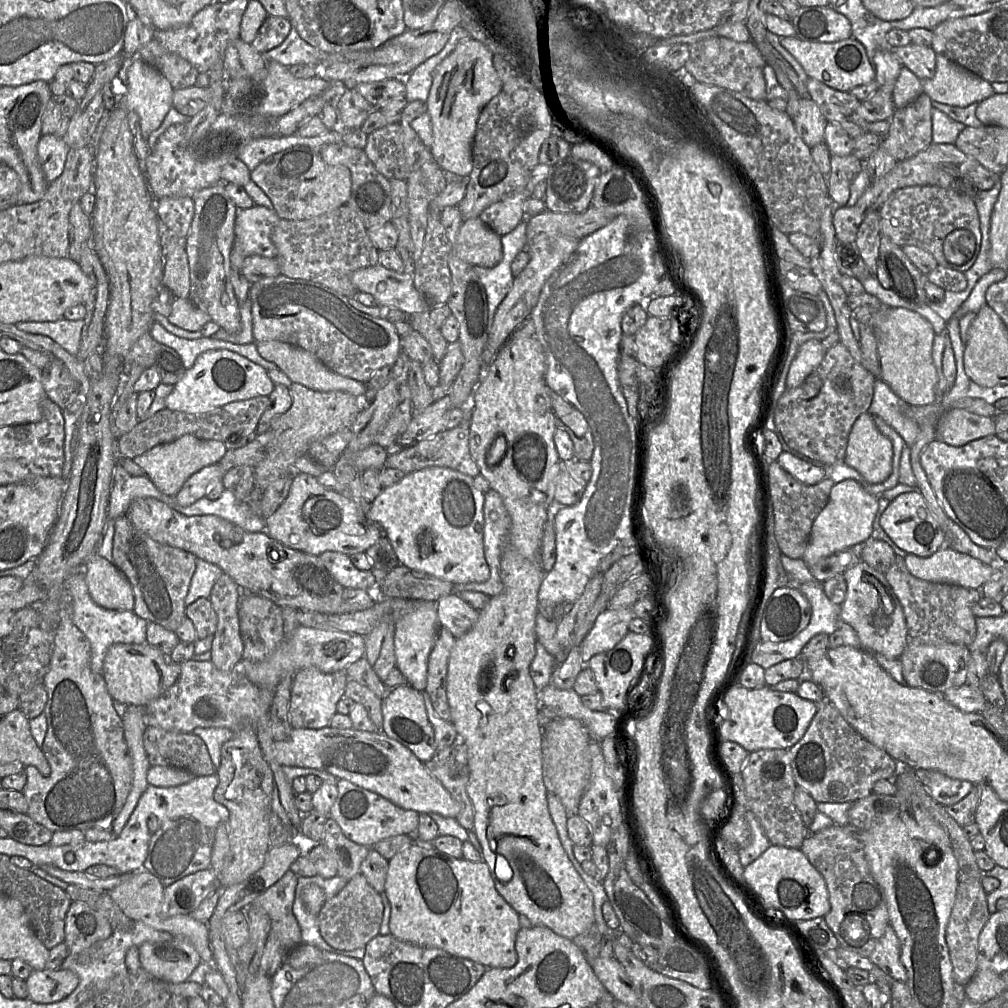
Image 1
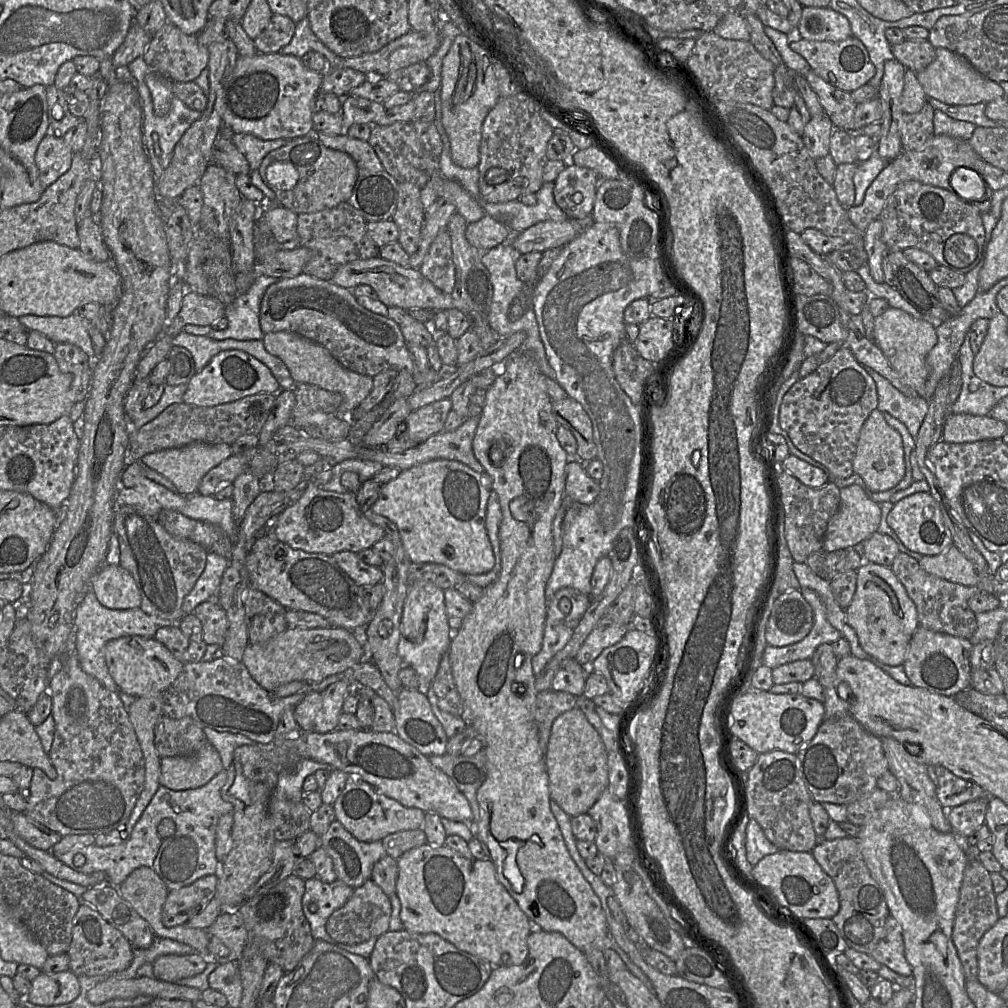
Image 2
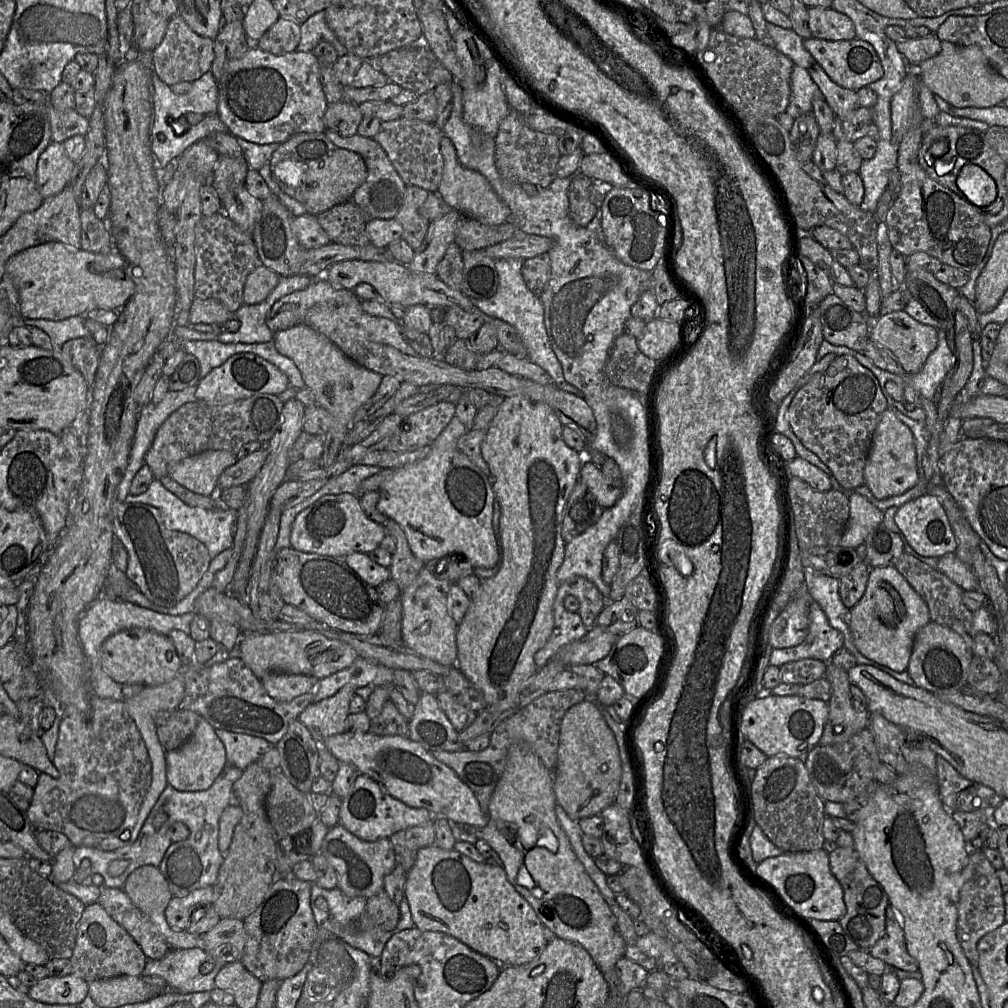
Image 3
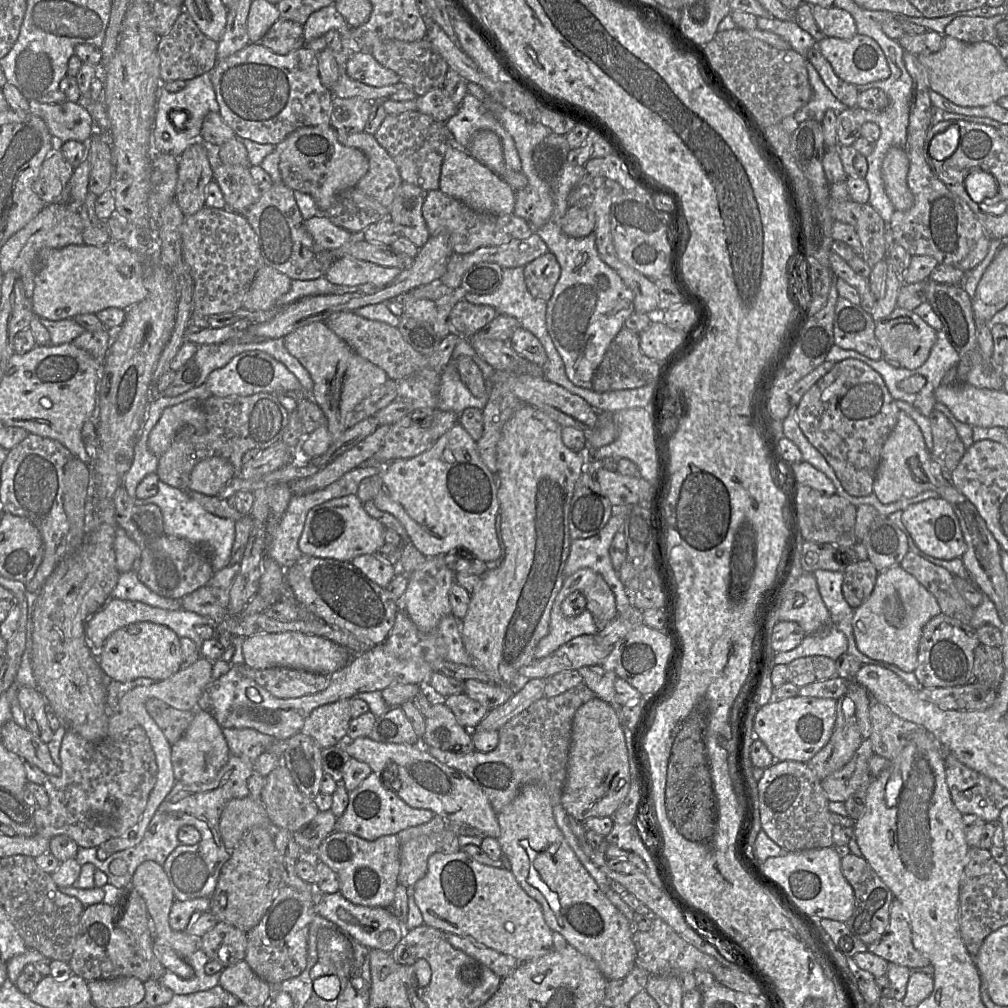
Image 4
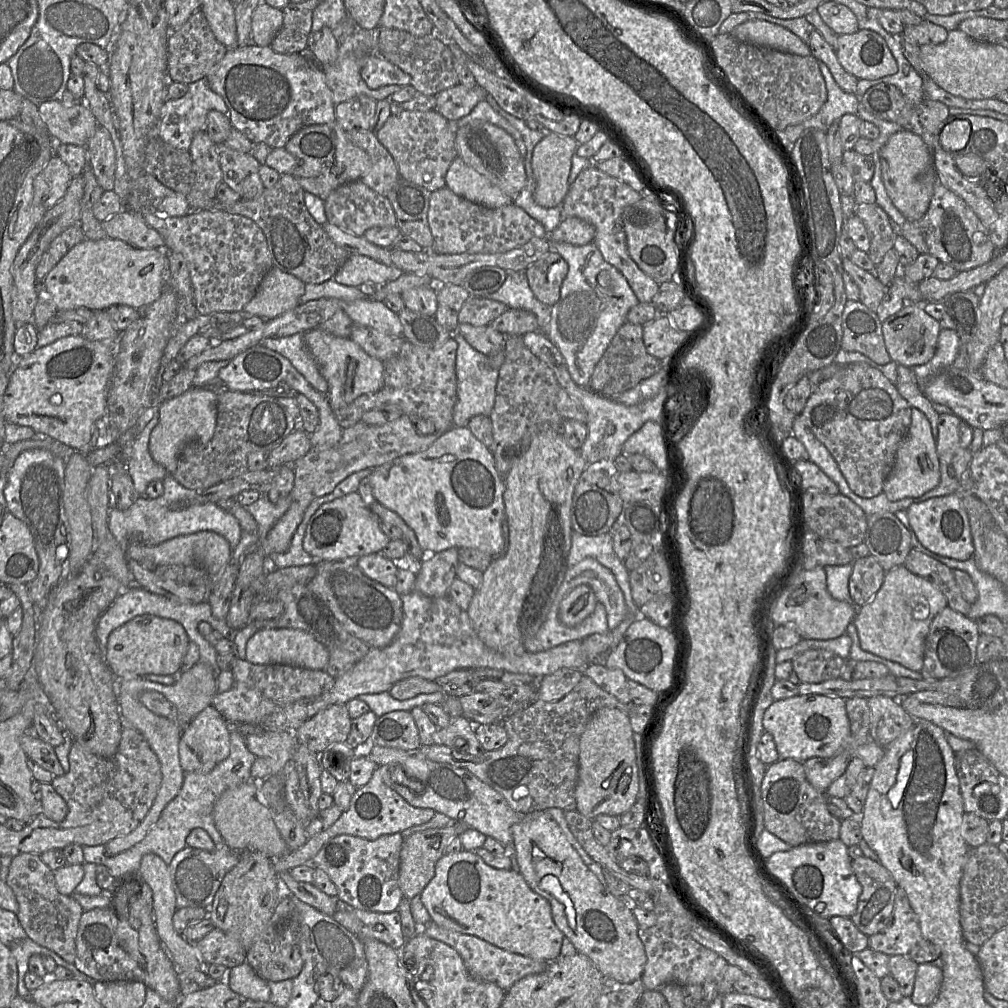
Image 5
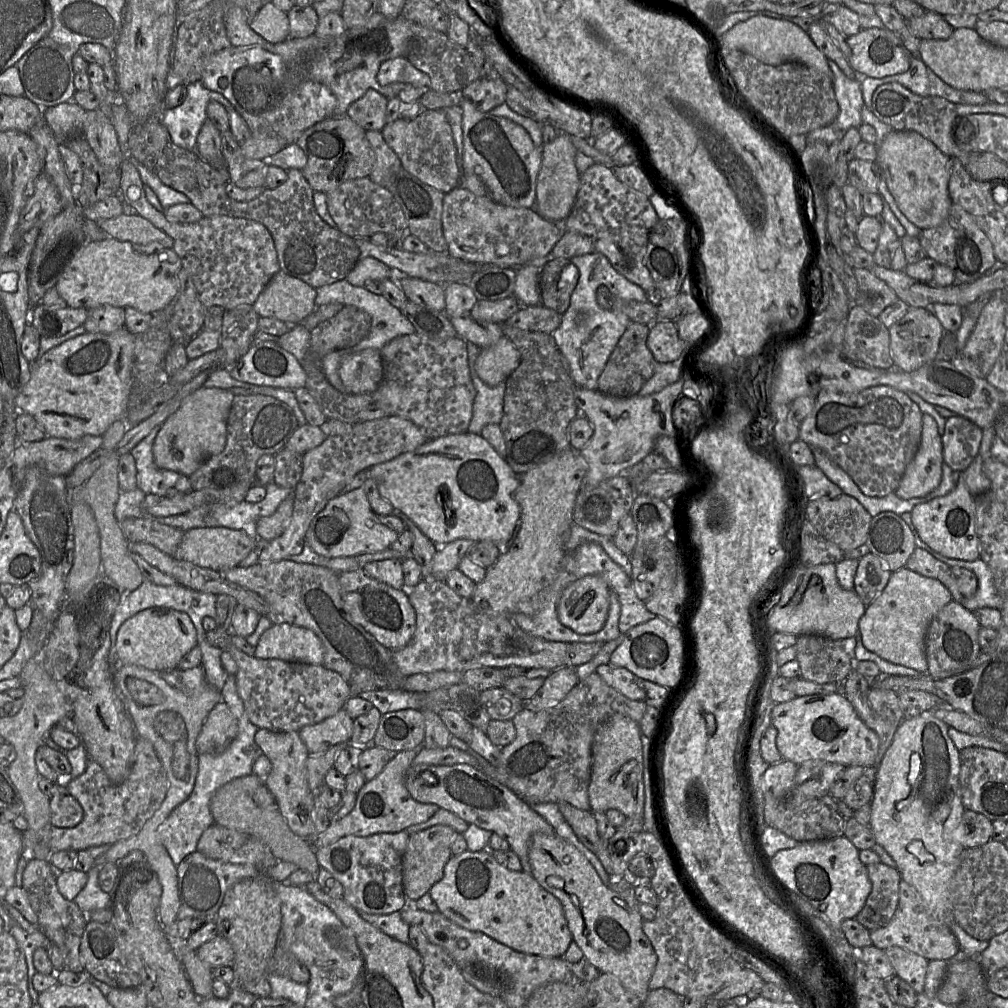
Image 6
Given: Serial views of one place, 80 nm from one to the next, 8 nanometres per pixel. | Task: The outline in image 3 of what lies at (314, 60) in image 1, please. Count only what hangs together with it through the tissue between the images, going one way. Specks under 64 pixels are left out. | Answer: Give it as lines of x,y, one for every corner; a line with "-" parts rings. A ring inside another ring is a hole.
325,10
310,16
306,22
300,25
300,29
301,39
296,51
312,52
319,42
326,41
333,45
338,57
348,54
346,48
327,25

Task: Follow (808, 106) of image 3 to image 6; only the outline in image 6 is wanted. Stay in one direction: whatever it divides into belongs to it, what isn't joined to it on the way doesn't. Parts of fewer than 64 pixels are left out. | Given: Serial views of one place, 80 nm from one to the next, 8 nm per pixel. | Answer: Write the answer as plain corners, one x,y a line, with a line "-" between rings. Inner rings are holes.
828,60
828,64
835,97
839,105
839,114
831,124
806,134
807,144
824,142
829,146
834,142
841,141
850,128
859,128
863,123
861,111
864,100
861,81
864,76
857,74
857,79
850,79
835,62

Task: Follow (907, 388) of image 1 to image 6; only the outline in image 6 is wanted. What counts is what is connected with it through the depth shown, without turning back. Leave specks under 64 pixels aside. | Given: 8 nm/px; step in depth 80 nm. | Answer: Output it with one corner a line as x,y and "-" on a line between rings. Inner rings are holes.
910,307
907,313
888,328
890,352
897,369
914,371
937,356
944,328
939,319
926,308

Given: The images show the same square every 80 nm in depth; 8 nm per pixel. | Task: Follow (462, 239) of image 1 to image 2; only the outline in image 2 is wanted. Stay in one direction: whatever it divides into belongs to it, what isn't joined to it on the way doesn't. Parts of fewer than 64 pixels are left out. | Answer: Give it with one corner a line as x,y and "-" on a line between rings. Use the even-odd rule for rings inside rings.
490,215
468,223
465,236
468,242
482,253
500,245
507,237
509,228

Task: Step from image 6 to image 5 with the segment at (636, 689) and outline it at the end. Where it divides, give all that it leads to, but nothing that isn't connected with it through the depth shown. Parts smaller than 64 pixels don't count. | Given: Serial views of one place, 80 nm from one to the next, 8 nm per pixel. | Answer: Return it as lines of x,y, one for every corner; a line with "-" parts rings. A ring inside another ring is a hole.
590,664
582,668
584,676
591,678
599,687
615,696
620,702
631,702
628,681
624,672
620,669
609,669
604,665

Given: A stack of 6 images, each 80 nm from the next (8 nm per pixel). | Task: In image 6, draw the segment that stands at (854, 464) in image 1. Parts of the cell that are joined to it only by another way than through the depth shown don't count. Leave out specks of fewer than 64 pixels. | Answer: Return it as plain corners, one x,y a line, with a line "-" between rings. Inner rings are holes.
923,413
918,451
907,465
895,494
901,499
920,498
935,490
943,476
943,445
937,422

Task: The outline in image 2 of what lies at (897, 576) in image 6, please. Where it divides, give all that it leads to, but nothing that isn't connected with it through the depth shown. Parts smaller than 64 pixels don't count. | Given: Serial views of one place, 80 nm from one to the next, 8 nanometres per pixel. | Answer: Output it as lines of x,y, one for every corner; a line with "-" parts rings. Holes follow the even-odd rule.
864,562
856,572
856,591
845,609
846,620
867,654
886,665
900,666
904,662
910,640
919,628
916,606
891,567

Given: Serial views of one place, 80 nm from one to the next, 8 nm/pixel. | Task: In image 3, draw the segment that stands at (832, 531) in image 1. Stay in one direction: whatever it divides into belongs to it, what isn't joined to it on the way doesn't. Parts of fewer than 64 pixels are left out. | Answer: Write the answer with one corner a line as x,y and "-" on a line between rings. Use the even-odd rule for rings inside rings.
859,493
848,497
850,513
839,546
855,549
883,521
883,512

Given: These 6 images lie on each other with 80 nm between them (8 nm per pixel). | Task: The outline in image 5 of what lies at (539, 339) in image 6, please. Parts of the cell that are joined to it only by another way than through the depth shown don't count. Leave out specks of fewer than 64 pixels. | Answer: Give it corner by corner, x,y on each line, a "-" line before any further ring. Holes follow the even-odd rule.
505,336
505,359
498,369
495,403
489,415
493,429
490,451
503,479
528,449
531,442
547,432
561,432
564,419
556,410
561,387
554,372
524,345
522,336

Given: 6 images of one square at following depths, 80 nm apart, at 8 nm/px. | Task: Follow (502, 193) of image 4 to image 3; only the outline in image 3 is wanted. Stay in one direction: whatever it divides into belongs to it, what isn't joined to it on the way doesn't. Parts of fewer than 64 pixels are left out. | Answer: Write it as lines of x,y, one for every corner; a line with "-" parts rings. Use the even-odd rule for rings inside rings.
443,136
440,141
443,156
443,172
437,192
444,201
460,214
473,218
483,224
499,225
508,220
510,209
492,188
489,181
480,172
469,169
461,164
457,151
449,138

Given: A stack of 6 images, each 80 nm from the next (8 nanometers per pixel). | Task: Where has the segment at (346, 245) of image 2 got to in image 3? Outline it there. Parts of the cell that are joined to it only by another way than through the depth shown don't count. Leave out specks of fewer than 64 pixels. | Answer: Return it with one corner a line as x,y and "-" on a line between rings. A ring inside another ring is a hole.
352,201
338,204
316,215
331,243
365,246
370,242
364,222
364,212

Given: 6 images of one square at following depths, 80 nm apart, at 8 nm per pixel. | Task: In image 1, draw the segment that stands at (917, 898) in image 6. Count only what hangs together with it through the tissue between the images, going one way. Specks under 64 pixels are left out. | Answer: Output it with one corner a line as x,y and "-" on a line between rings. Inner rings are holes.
888,924
869,956
873,964
899,982
906,982
907,971
900,959
901,945
893,927

